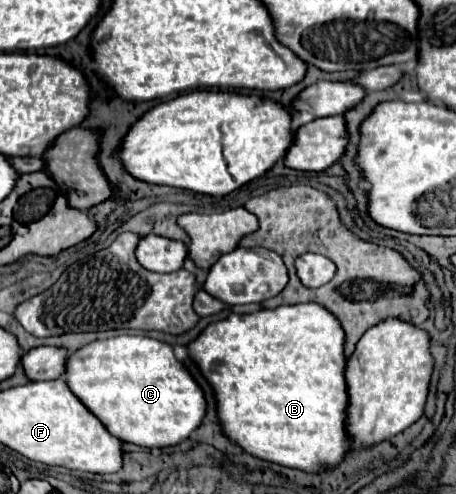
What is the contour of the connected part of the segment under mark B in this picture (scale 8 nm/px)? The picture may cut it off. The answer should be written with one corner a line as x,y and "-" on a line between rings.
299,303
247,315
231,313
221,321
209,323
187,349
191,361
215,393
217,419
225,437
257,459
315,473
317,465
341,463
351,447
349,435
345,433
347,391
343,343
345,333
329,311
317,303

